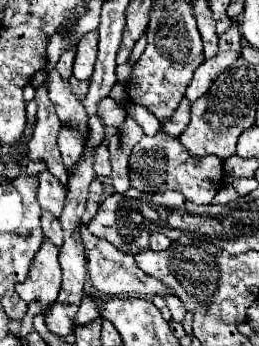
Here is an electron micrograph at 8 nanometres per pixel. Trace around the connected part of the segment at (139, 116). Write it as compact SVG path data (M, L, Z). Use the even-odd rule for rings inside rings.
M127 104L127 114L131 118L135 118L135 122L143 128L145 134L157 134L161 130L161 122L155 118L155 114L151 114L145 106L139 104Z

